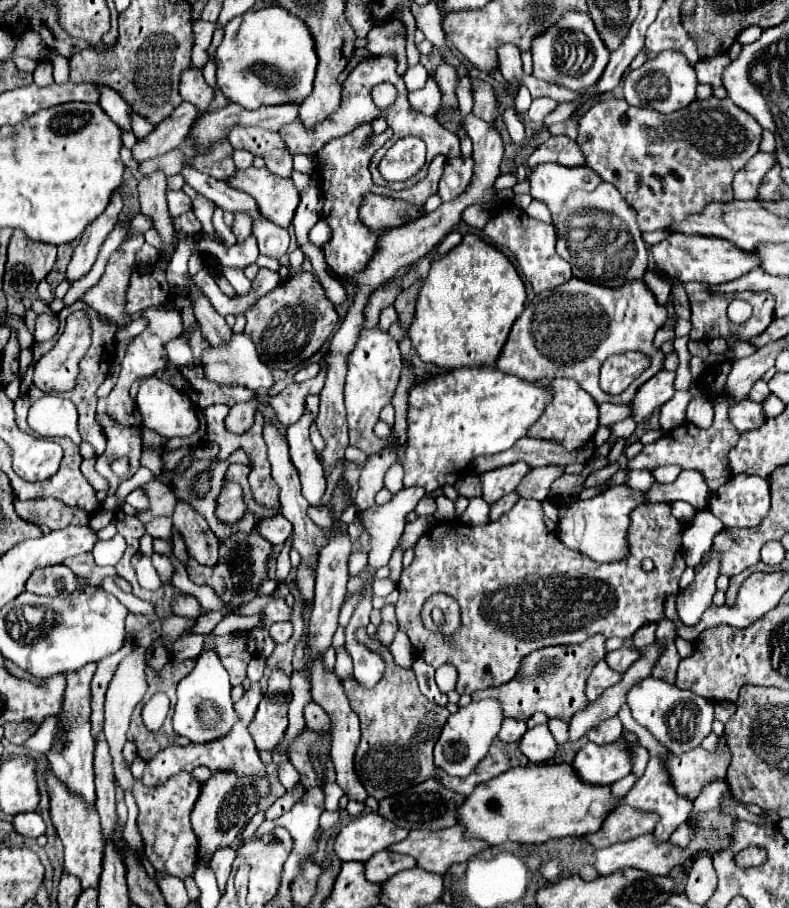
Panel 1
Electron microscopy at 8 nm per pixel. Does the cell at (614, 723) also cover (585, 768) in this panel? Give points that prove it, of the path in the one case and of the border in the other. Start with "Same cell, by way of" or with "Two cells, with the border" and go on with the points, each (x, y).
Two cells, with the border (585, 741), (592, 742), (596, 745), (606, 746), (611, 745), (612, 743), (616, 743), (616, 741), (619, 741), (620, 737), (623, 736)

